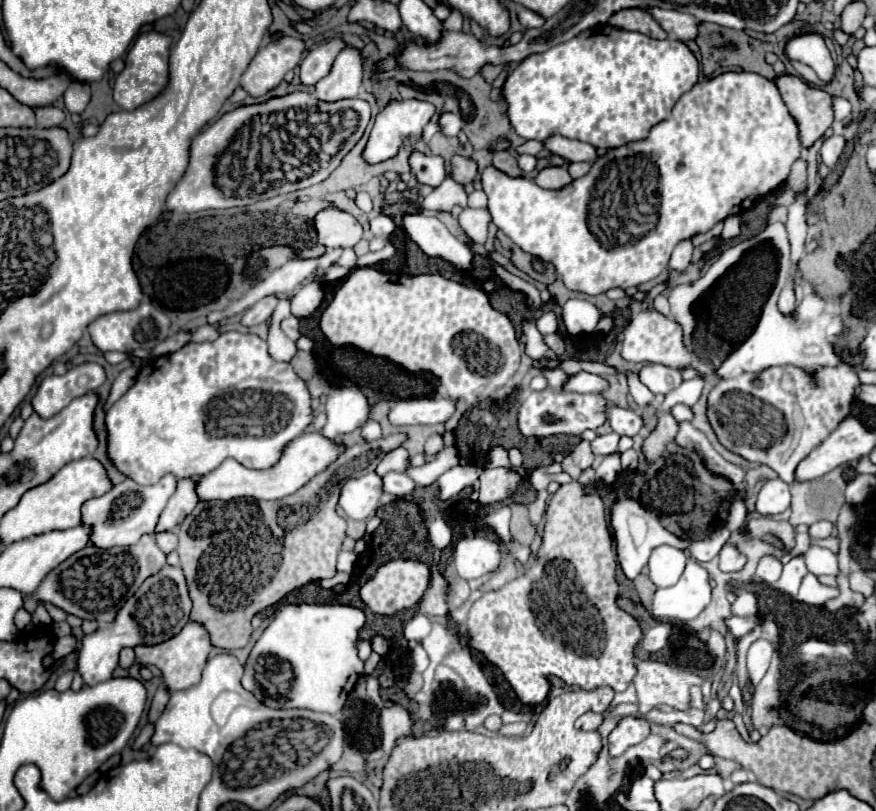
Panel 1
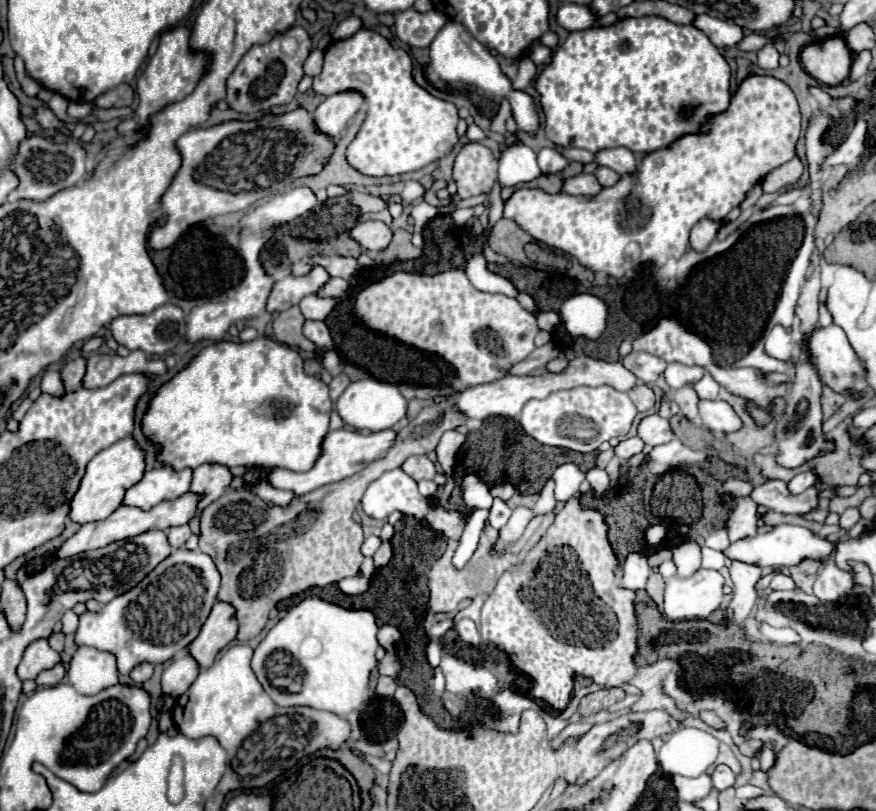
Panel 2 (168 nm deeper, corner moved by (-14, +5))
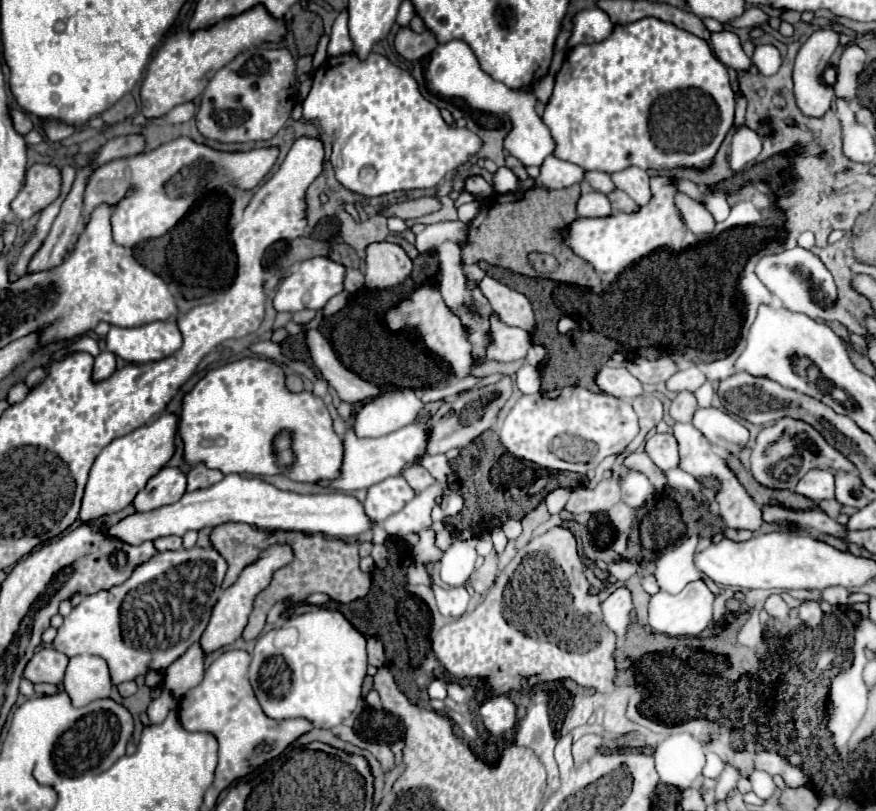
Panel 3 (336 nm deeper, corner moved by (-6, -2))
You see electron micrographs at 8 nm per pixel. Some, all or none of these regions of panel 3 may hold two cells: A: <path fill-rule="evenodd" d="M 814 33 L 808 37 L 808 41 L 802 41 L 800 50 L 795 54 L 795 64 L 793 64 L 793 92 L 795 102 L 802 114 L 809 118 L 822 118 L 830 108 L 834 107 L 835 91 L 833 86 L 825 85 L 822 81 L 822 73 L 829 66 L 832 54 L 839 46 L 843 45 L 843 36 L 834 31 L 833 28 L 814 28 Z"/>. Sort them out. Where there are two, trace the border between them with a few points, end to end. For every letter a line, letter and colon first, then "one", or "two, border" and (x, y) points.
A: one

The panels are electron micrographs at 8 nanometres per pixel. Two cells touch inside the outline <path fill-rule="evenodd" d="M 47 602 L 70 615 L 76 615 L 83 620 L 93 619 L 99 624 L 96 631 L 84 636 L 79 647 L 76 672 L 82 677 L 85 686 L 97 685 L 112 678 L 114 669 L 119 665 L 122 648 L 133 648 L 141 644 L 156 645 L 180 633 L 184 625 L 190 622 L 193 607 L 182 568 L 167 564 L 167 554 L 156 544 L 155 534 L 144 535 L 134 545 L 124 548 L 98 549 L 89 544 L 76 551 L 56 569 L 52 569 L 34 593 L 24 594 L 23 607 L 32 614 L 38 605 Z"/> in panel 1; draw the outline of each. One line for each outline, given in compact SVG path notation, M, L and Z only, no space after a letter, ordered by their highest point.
M155 534L144 535L134 545L124 548L98 549L89 544L52 569L34 593L24 594L23 607L32 614L38 605L48 602L80 619L93 619L99 626L109 626L142 583L164 565L167 565L167 554L156 544Z
M164 565L158 573L148 577L142 586L124 603L109 626L99 628L85 635L79 647L77 673L85 686L97 685L112 678L114 669L119 665L119 653L122 648L136 645L156 645L174 637L190 622L193 607L184 578L179 566Z

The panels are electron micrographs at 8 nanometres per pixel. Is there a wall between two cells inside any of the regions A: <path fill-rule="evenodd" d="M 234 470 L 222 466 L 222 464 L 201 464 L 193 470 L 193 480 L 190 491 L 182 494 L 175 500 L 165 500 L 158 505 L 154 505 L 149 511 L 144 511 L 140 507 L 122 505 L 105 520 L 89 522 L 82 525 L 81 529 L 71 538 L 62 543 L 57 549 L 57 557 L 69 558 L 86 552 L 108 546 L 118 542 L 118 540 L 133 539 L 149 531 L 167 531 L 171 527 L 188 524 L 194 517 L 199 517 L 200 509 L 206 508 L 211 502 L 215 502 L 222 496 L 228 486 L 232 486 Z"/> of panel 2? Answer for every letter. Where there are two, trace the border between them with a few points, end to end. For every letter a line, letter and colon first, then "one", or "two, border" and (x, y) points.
A: two, border (190, 491), (201, 492), (204, 495), (203, 500), (199, 504), (200, 508)

